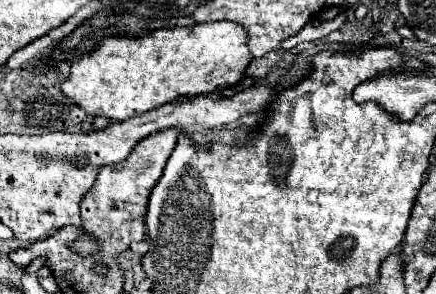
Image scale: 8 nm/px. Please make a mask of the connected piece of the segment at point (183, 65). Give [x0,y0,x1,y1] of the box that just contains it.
[61,21,253,121]

